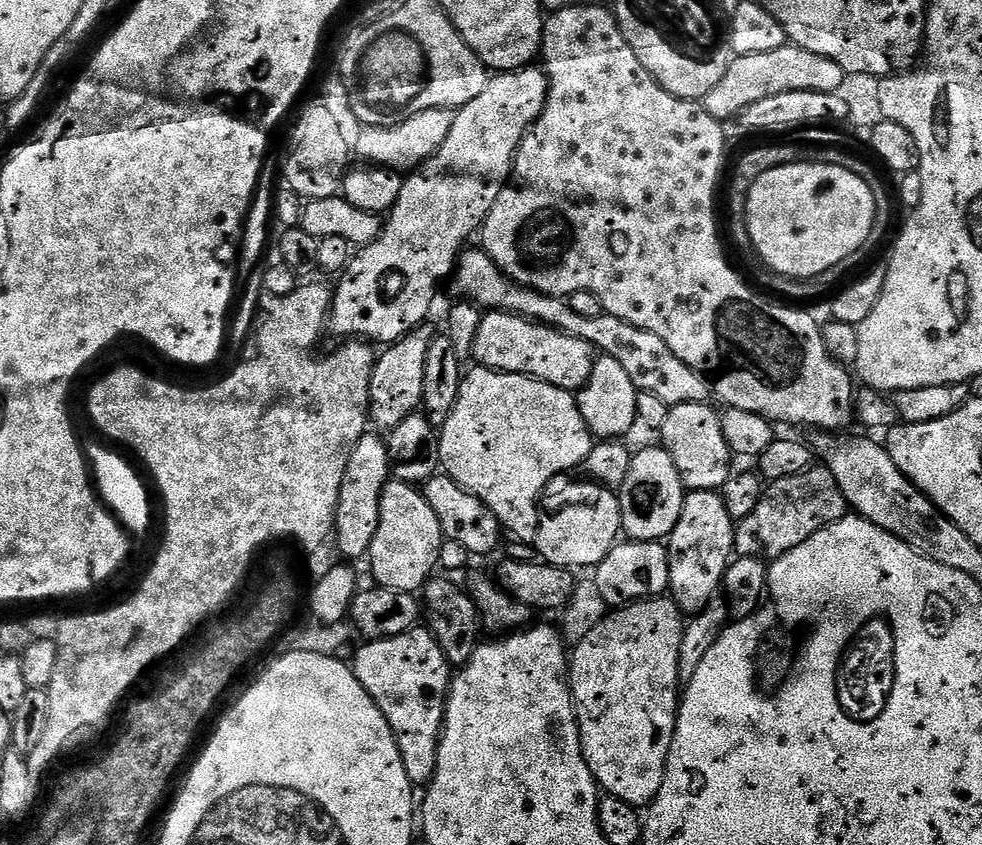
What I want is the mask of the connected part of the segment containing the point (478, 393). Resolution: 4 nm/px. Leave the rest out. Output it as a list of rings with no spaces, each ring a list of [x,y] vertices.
[[[473,367],[473,372],[463,377],[460,381],[460,393],[458,394],[458,402],[454,402],[454,410],[450,410],[450,418],[446,418],[444,427],[439,429],[440,433],[440,467],[454,482],[458,482],[458,486],[465,488],[470,494],[474,494],[482,502],[486,502],[486,506],[496,517],[499,518],[501,525],[505,529],[508,528],[520,540],[535,541],[538,534],[541,499],[545,495],[548,483],[555,476],[560,476],[563,472],[568,472],[571,468],[579,469],[584,463],[584,459],[590,454],[594,443],[592,431],[586,426],[586,422],[582,418],[582,414],[576,405],[576,398],[573,393],[562,390],[558,386],[550,386],[550,382],[542,382],[533,376],[523,376],[522,374],[514,374],[513,372],[496,372],[492,368]]]

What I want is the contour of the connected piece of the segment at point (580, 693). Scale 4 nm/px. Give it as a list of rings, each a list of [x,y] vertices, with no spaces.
[[[671,598],[637,600],[635,604],[625,604],[609,611],[604,620],[598,622],[598,626],[594,626],[594,630],[590,630],[590,634],[586,634],[586,638],[582,638],[582,642],[575,644],[570,652],[570,667],[566,679],[572,689],[572,701],[576,707],[576,721],[580,727],[580,741],[582,742],[582,754],[586,758],[586,766],[590,766],[597,785],[607,795],[622,798],[622,802],[630,802],[638,810],[647,809],[664,781],[666,762],[676,729],[676,713],[682,699],[682,685],[678,674],[678,654],[682,648],[685,623],[686,620],[680,607]]]

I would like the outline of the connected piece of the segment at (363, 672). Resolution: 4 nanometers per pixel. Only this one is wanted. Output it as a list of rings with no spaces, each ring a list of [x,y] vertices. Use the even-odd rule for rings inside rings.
[[[417,626],[385,640],[369,640],[355,649],[350,660],[350,667],[355,672],[358,682],[370,694],[370,698],[382,710],[394,738],[398,742],[398,750],[402,754],[402,766],[406,766],[406,778],[414,786],[427,786],[434,778],[434,770],[438,766],[438,746],[440,733],[444,730],[444,711],[448,705],[448,690],[452,686],[453,669],[446,654],[438,646],[427,627]]]

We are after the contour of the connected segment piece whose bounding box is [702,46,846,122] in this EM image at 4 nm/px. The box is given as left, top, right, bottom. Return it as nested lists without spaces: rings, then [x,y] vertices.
[[[785,46],[778,50],[770,50],[766,54],[746,54],[733,56],[726,74],[706,94],[702,101],[704,109],[721,122],[735,121],[740,113],[745,112],[754,102],[762,102],[762,98],[771,98],[774,94],[786,94],[790,90],[810,90],[811,92],[841,91],[846,81],[846,73],[838,62],[830,58],[822,58],[822,54],[810,54],[810,50],[802,50],[795,46]]]

